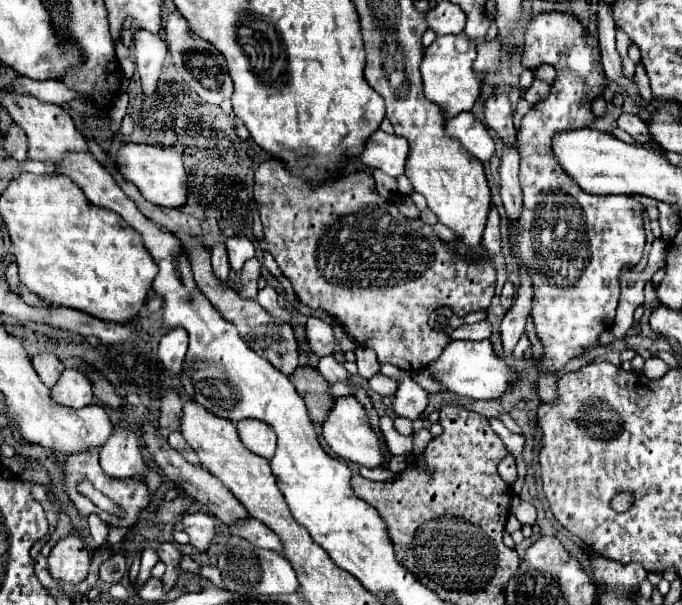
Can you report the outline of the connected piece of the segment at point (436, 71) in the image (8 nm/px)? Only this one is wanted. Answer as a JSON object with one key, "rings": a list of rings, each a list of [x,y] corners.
{"rings":[[[464,33],[436,37],[436,41],[426,47],[422,59],[422,79],[424,79],[424,93],[426,97],[440,105],[448,117],[456,117],[462,111],[470,111],[480,97],[484,81],[474,73],[474,59],[476,59],[476,43],[468,39]]]}

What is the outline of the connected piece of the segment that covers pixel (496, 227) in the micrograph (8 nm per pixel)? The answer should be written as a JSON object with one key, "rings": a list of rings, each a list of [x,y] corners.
{"rings":[[[492,205],[490,213],[488,213],[488,219],[486,219],[486,229],[484,229],[484,235],[482,235],[482,245],[484,245],[484,249],[490,255],[496,255],[498,251],[502,251],[500,243],[502,243],[502,237],[500,237],[500,217],[498,217],[496,207]]]}

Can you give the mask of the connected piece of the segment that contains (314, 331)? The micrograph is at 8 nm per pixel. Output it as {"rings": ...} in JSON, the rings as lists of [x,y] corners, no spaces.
{"rings":[[[316,317],[308,319],[306,337],[308,337],[308,343],[310,343],[312,351],[318,357],[332,355],[332,353],[346,353],[346,351],[354,351],[358,347],[358,343],[352,341],[348,335],[344,335],[340,345],[338,345],[338,341],[334,337],[334,331],[332,331],[332,325],[322,321],[322,319],[316,319]]]}

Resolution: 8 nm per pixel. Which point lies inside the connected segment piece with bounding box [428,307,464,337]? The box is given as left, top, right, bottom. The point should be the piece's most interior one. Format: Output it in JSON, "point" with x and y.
{"point":[443,320]}

